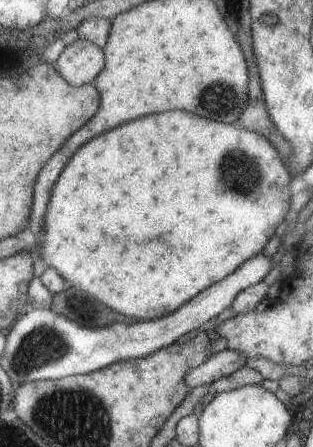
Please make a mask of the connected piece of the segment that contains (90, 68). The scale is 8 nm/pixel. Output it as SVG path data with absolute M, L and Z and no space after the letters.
M78 39L61 51L53 64L66 83L78 87L92 83L104 62L102 49L88 40Z

